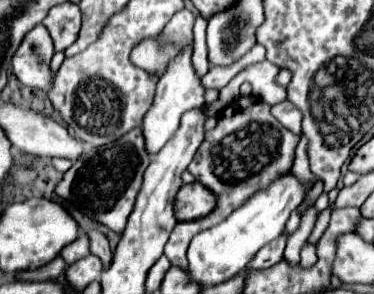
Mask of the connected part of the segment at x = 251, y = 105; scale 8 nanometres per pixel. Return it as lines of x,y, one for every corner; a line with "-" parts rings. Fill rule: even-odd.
242,95
236,99
234,105
228,105
220,113
216,127
206,131
204,141
194,155
194,161
188,165
188,171
196,177
196,181
216,193
218,205
210,215
196,221
184,221
174,227
164,247
164,255
170,259
170,263
186,269
186,249
194,235
212,225
218,225
220,221
224,221
224,217
228,217
228,213
238,209
240,203
248,201
252,193
268,189
268,185
276,181
276,177
284,177
284,173
290,173
298,141
298,135
284,129
284,125
280,125
272,117
270,105
256,99
254,95

